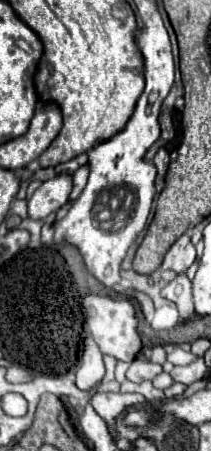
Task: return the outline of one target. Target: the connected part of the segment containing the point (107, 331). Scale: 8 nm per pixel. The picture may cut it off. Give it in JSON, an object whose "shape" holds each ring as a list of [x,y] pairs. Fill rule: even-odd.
{"shape":[[[90,294],[82,300],[84,306],[84,314],[86,314],[86,328],[90,330],[94,342],[98,344],[102,354],[108,354],[116,360],[124,360],[124,362],[132,362],[136,358],[136,354],[142,350],[142,342],[136,330],[136,314],[134,314],[134,306],[128,300],[112,300],[108,296],[96,296]]]}

